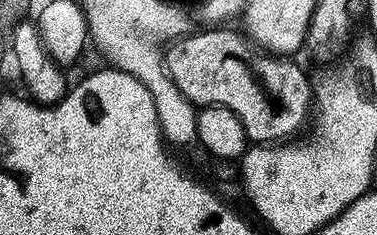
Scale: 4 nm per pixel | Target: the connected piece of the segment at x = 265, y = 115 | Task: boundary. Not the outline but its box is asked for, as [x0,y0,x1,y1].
[164,27,312,143]

